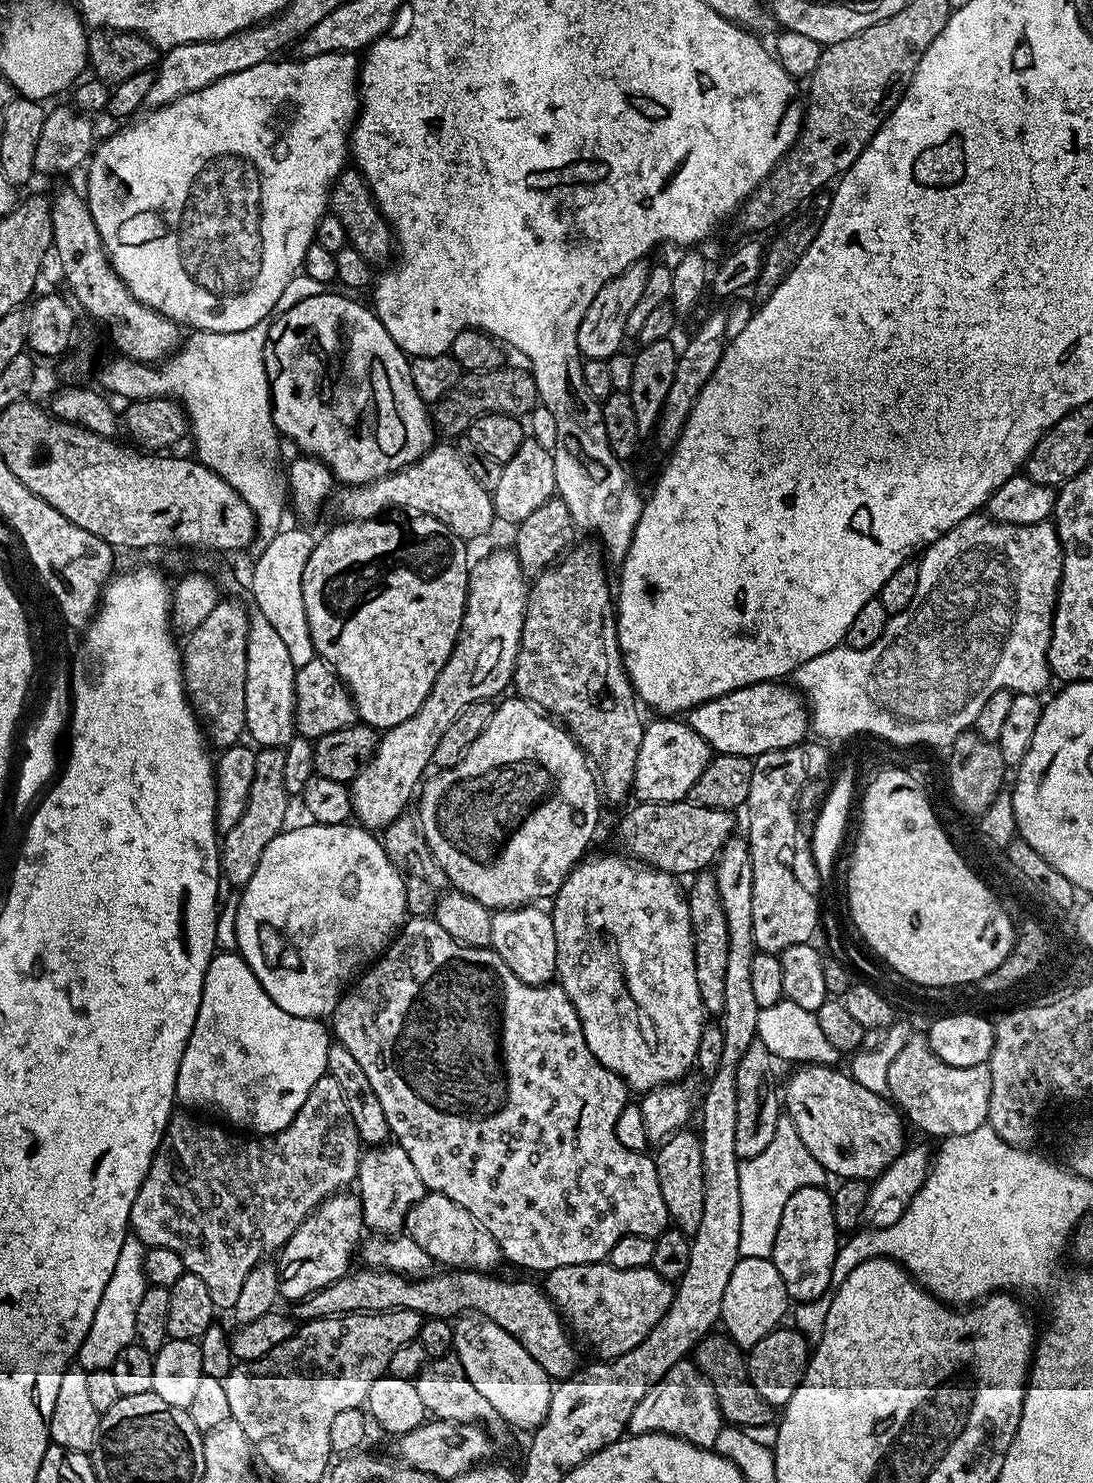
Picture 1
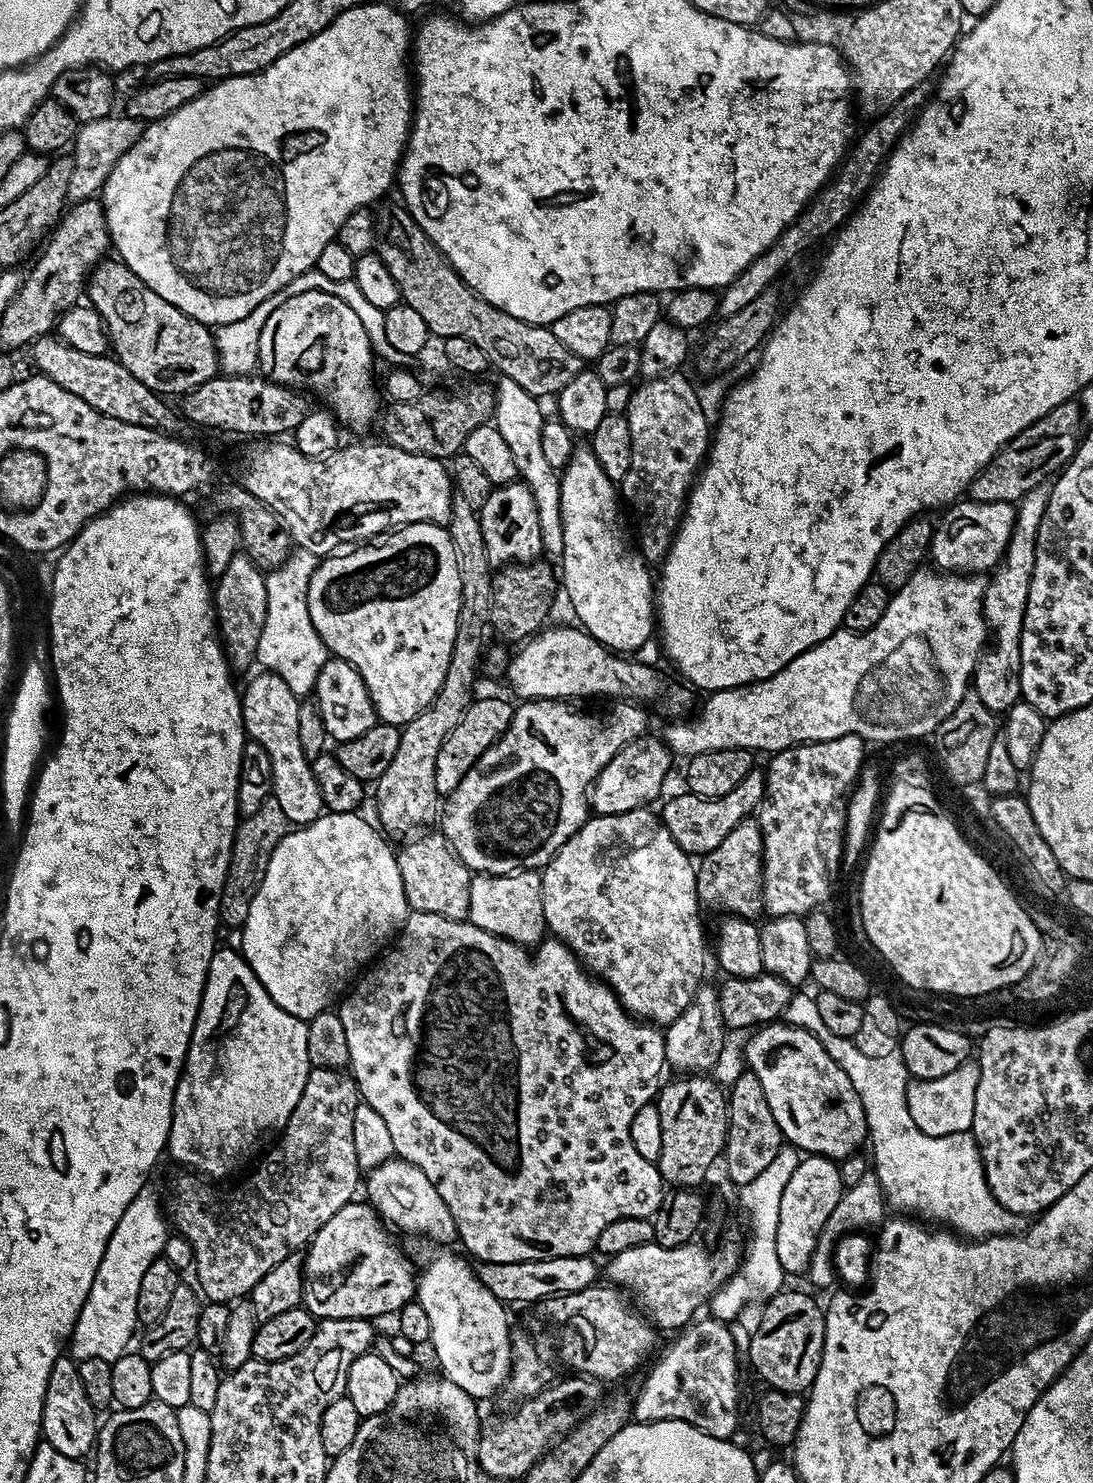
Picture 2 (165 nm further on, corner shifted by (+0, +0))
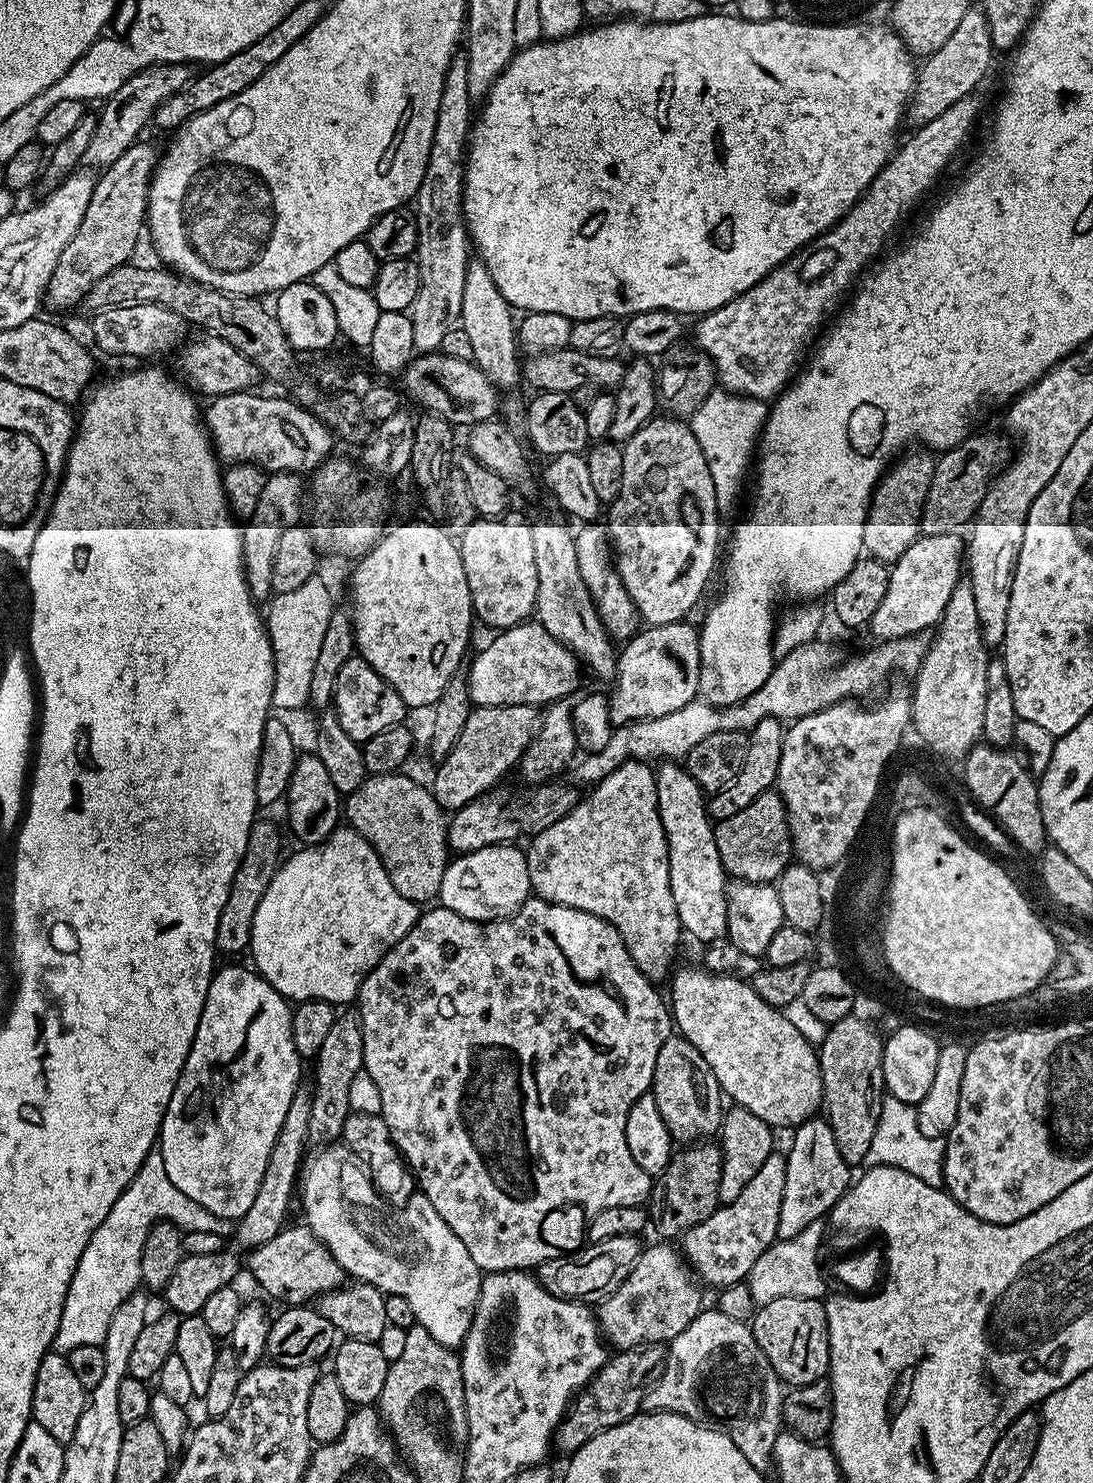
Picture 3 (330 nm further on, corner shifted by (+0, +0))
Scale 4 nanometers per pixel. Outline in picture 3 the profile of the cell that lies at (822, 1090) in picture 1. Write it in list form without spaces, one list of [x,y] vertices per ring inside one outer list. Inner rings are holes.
[[[703,966],[697,968],[680,968],[677,967],[671,973],[670,985],[672,984],[672,1000],[670,996],[670,1011],[675,1027],[678,1029],[679,1035],[689,1040],[694,1046],[702,1052],[702,1058],[710,1064],[710,1069],[720,1083],[723,1095],[727,1097],[733,1105],[750,1110],[750,1114],[758,1114],[758,1118],[762,1118],[762,1122],[771,1124],[773,1129],[788,1128],[795,1129],[801,1124],[805,1124],[808,1120],[813,1119],[817,1115],[816,1111],[821,1111],[824,1102],[824,1083],[820,1077],[820,1058],[817,1049],[809,1044],[806,1038],[802,1038],[802,1034],[798,1034],[798,1030],[794,1026],[790,1026],[790,1022],[784,1017],[783,1011],[774,1006],[770,1006],[766,1001],[752,989],[751,983],[747,979],[739,980],[739,975],[724,975],[722,973],[714,973],[707,970]]]

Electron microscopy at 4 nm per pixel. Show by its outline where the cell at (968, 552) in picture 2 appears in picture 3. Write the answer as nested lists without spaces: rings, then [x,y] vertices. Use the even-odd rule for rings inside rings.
[[[956,532],[946,534],[934,534],[933,536],[921,535],[920,539],[915,540],[898,558],[896,564],[891,565],[888,574],[888,585],[886,586],[886,598],[882,598],[882,606],[874,614],[870,631],[877,637],[877,641],[897,640],[903,636],[917,636],[935,629],[940,623],[940,616],[946,610],[946,602],[950,602],[950,594],[954,592],[954,586],[959,584],[962,579],[962,561],[966,556],[966,540]]]

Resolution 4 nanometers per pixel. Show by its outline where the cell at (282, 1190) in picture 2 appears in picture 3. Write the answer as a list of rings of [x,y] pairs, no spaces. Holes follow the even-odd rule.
[[[344,1010],[339,1013],[330,1026],[328,1037],[322,1041],[322,1050],[314,1058],[316,1064],[316,1084],[311,1085],[312,1105],[310,1106],[309,1137],[316,1136],[320,1142],[336,1142],[344,1135],[344,1123],[350,1115],[350,1082],[364,1066],[364,1047],[360,1018],[355,1011]]]

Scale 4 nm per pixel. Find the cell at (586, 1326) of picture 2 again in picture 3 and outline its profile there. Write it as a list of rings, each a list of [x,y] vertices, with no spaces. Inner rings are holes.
[[[656,1242],[643,1249],[626,1282],[603,1297],[598,1308],[598,1323],[603,1339],[613,1349],[631,1350],[644,1344],[667,1345],[702,1310],[697,1277],[690,1271],[683,1255],[671,1248],[671,1243]]]

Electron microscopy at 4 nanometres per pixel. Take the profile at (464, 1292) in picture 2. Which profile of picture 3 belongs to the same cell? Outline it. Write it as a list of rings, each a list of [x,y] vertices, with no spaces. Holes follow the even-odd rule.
[[[324,1146],[321,1152],[307,1157],[302,1166],[302,1183],[298,1192],[304,1195],[304,1216],[307,1227],[334,1254],[349,1277],[372,1284],[390,1296],[401,1296],[414,1306],[414,1318],[419,1327],[430,1330],[442,1346],[456,1350],[461,1347],[472,1325],[480,1293],[482,1273],[470,1258],[470,1250],[462,1246],[458,1234],[446,1226],[442,1214],[434,1210],[430,1198],[412,1195],[400,1207],[393,1207],[373,1184],[369,1169],[344,1146]]]

